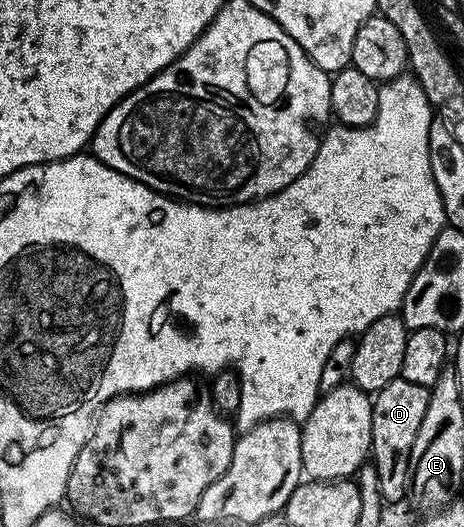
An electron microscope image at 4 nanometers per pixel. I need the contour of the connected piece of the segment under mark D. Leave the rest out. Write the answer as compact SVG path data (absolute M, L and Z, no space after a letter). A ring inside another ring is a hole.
M397 378L386 382L386 386L375 393L370 418L370 463L377 470L378 490L384 504L396 503L409 495L414 438L418 438L418 429L422 427L422 418L426 415L426 402L430 402L428 389L418 386L418 382Z

